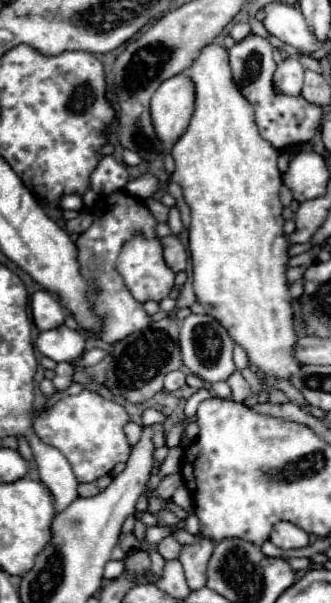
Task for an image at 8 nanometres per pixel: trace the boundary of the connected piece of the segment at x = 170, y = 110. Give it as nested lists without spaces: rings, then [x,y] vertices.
[[[178,74],[160,84],[152,96],[152,124],[158,140],[164,146],[164,168],[174,172],[174,158],[170,154],[176,140],[186,132],[194,112],[194,84],[188,76]]]

